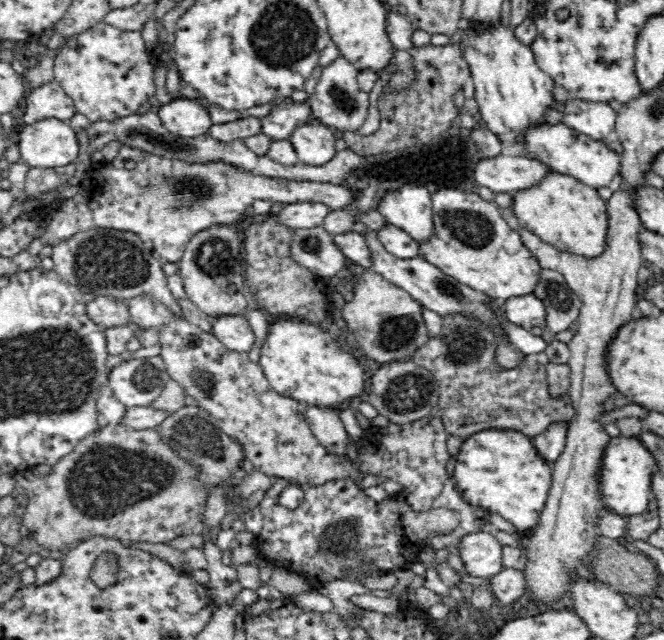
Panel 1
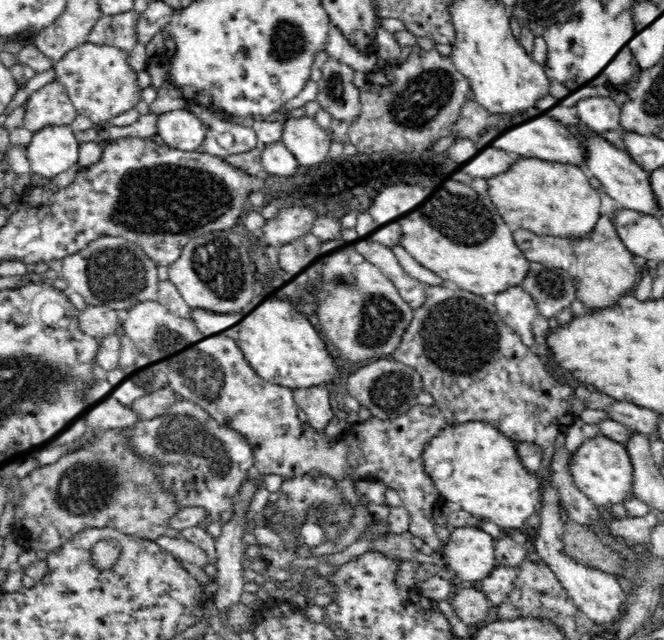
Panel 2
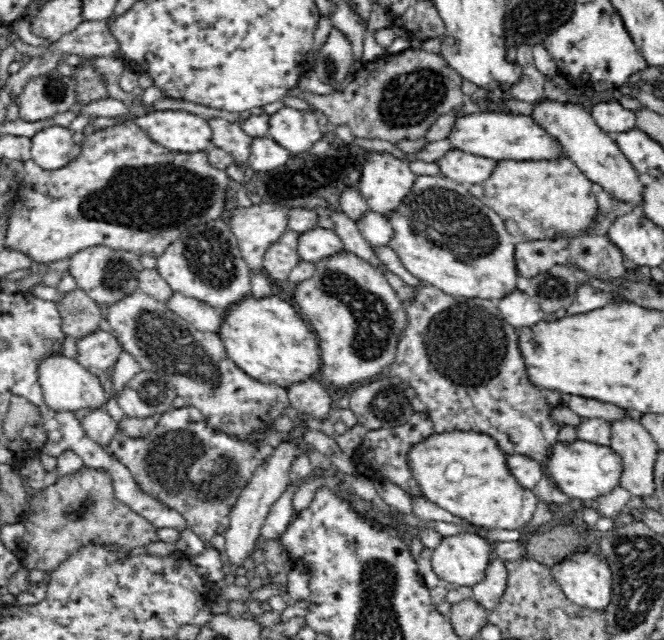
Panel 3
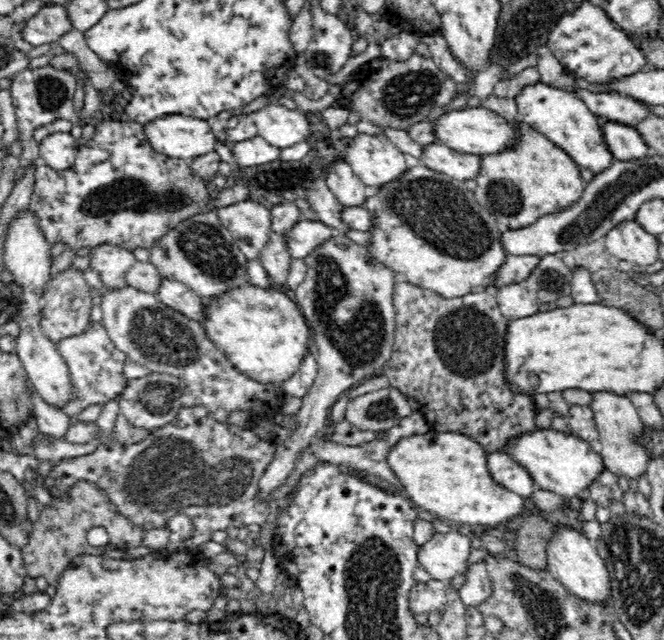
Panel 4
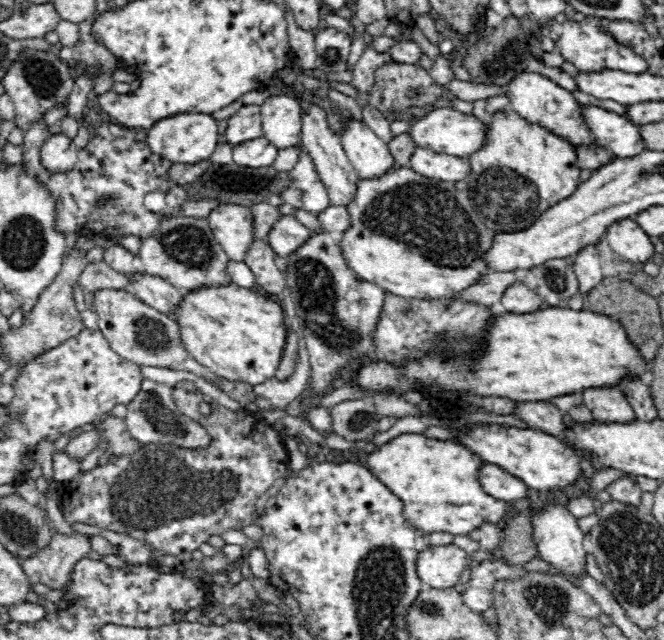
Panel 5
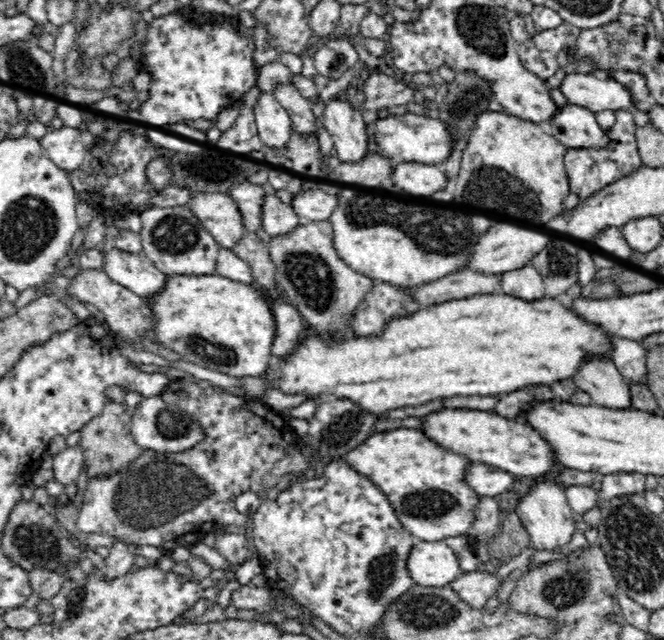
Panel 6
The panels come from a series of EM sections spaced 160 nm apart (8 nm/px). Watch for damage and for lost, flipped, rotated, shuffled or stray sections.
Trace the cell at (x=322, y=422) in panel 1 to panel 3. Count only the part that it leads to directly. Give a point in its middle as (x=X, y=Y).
(x=312, y=399)

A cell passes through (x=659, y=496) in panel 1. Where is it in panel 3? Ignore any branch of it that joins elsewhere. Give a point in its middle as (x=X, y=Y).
(x=639, y=451)

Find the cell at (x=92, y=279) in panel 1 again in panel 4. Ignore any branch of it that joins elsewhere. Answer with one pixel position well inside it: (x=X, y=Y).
(x=111, y=262)

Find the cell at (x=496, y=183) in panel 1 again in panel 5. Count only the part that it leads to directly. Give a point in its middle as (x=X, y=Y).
(x=440, y=167)

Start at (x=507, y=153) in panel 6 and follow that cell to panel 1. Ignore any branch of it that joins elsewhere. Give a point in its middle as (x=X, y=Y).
(x=563, y=211)

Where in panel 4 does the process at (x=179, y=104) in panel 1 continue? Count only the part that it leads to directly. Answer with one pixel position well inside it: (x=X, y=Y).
(x=182, y=138)

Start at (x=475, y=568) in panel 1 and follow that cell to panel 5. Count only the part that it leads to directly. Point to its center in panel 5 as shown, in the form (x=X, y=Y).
(x=440, y=567)

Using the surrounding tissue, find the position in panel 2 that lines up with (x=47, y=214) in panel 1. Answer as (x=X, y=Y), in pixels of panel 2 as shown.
(x=50, y=218)

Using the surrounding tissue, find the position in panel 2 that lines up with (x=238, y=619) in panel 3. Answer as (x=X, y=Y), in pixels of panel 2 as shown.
(x=233, y=612)

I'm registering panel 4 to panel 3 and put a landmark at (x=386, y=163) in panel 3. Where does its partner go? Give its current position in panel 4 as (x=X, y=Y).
(x=387, y=158)

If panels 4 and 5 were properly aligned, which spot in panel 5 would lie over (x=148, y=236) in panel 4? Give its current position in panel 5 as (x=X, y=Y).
(x=144, y=239)

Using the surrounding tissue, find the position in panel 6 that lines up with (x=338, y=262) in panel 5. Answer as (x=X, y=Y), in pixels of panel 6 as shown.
(x=342, y=250)

